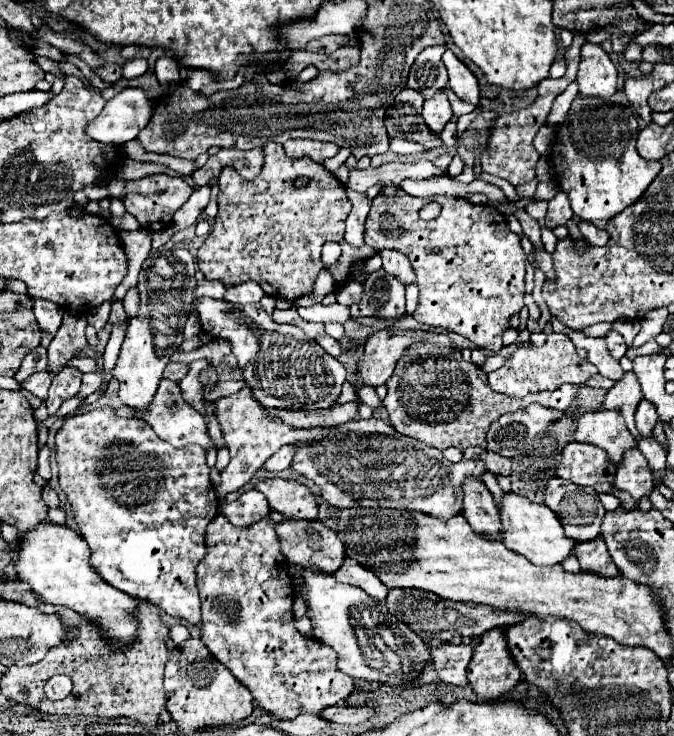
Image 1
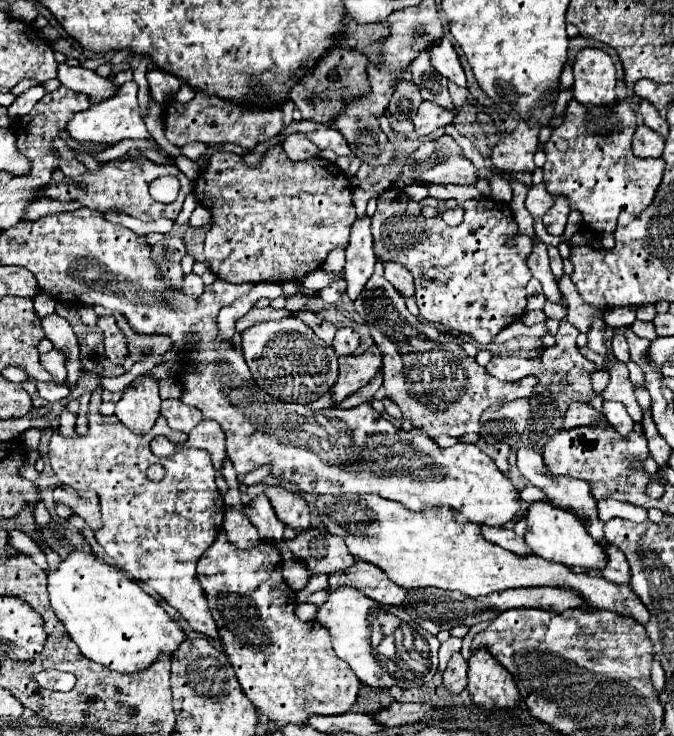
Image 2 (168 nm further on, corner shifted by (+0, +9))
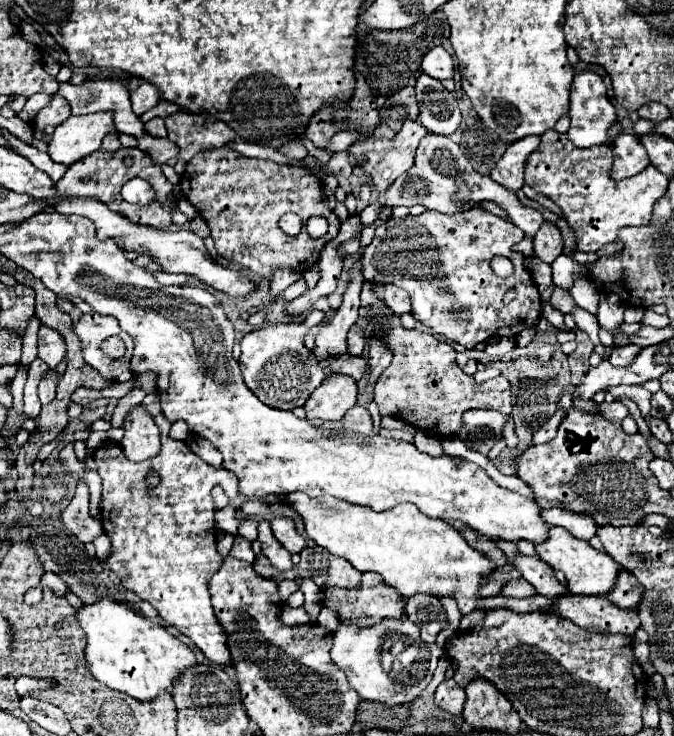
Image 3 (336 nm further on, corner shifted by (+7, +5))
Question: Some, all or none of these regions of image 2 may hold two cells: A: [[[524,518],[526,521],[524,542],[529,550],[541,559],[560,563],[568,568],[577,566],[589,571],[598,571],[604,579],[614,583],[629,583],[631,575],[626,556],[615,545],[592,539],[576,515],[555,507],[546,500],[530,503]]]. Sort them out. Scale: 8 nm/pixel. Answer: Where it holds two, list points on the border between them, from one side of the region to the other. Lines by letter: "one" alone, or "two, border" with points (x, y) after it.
A: two, border (602, 543), (601, 548), (605, 555), (605, 564), (598, 571)

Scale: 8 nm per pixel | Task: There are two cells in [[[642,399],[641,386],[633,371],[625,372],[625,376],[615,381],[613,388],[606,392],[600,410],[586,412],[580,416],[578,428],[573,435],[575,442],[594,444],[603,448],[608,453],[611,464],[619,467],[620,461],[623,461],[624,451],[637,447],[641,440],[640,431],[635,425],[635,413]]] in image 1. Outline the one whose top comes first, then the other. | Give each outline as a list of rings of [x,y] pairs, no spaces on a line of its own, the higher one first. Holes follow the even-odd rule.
[[[631,371],[625,372],[625,376],[621,380],[615,381],[613,388],[606,392],[601,405],[601,409],[617,410],[622,414],[628,431],[635,437],[636,443],[640,442],[641,435],[640,431],[636,429],[635,413],[642,399],[640,383]]]
[[[600,409],[582,414],[573,436],[575,442],[603,448],[615,467],[619,467],[620,461],[623,461],[624,451],[638,445],[617,410]]]

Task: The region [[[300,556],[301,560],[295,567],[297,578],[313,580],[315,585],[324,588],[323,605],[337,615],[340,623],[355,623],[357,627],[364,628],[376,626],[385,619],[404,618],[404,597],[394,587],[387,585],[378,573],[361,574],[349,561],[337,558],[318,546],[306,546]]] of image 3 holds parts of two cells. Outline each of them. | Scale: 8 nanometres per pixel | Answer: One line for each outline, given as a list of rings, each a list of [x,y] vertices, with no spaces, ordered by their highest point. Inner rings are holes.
[[[306,546],[300,556],[301,560],[295,567],[297,578],[313,580],[315,585],[322,588],[356,589],[362,585],[361,572],[353,568],[349,561],[331,555],[325,548]]]
[[[364,573],[361,581],[361,587],[356,589],[335,586],[324,588],[323,605],[337,615],[340,623],[355,623],[357,627],[364,628],[376,626],[376,623],[385,619],[398,620],[404,618],[404,597],[394,587],[387,585],[378,573]]]

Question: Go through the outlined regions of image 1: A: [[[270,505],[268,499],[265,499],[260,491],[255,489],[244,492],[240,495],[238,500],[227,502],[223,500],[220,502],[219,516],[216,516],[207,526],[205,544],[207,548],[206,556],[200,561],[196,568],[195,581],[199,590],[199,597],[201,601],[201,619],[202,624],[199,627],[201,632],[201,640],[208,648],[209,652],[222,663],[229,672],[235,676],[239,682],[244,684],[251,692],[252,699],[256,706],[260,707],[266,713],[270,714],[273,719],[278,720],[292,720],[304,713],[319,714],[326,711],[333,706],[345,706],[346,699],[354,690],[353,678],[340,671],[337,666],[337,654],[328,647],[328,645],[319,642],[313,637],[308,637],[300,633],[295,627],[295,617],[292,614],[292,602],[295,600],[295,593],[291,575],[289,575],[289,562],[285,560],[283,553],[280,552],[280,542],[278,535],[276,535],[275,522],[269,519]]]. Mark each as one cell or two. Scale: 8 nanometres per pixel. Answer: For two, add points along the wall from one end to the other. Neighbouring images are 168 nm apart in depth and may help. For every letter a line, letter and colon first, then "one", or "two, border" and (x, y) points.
A: two, border (219, 515), (223, 515), (234, 525), (241, 526), (247, 526), (256, 520), (268, 519)

